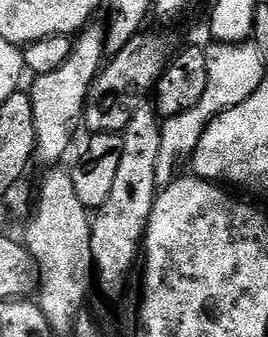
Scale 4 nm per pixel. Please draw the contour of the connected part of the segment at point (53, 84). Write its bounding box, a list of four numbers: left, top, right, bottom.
[29,25,107,165]

